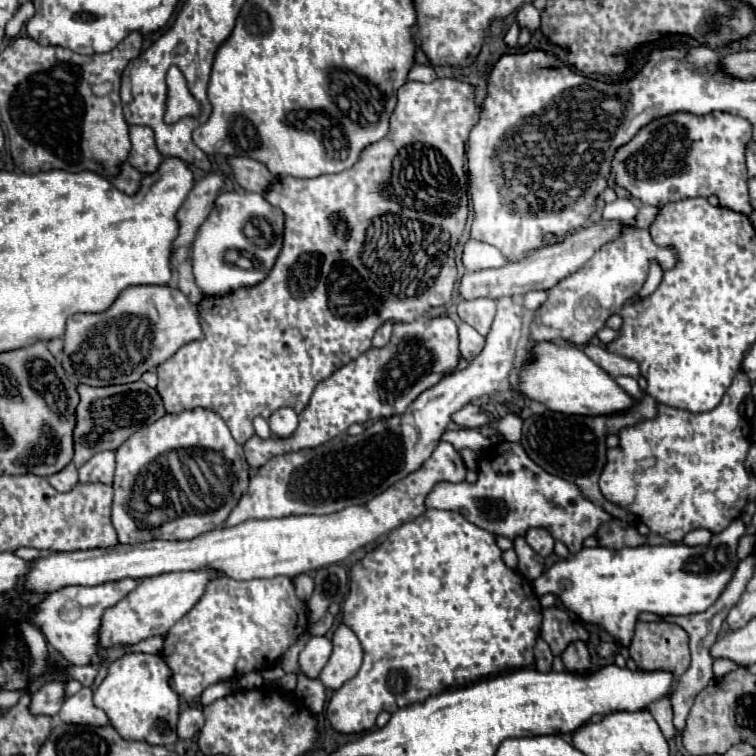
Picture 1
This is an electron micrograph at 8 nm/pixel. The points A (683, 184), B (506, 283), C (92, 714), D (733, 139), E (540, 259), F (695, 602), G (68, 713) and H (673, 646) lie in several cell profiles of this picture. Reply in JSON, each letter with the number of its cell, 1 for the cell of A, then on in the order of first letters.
{"A":1,"B":2,"C":3,"D":1,"E":2,"F":4,"G":3,"H":5}

